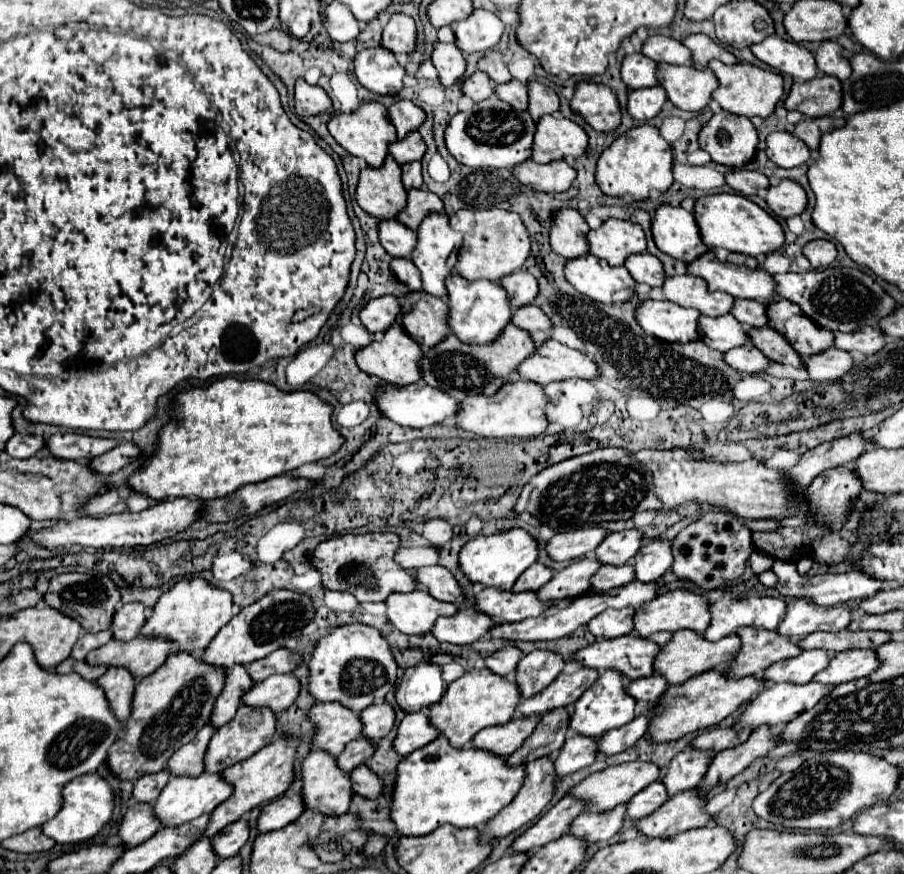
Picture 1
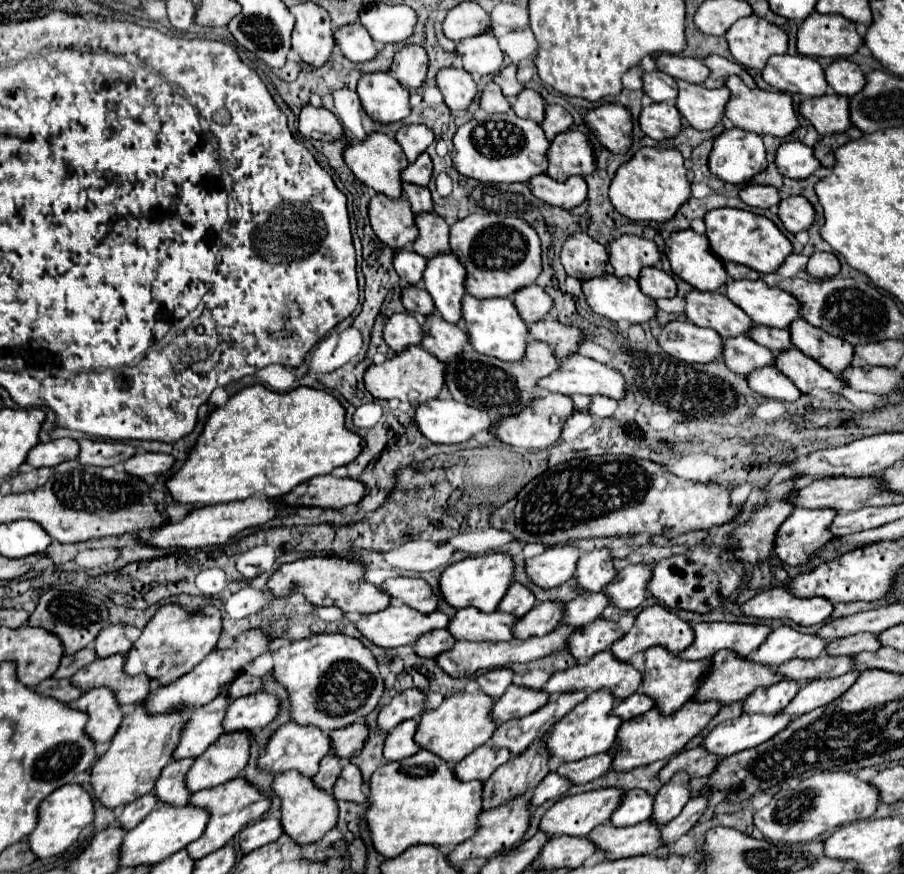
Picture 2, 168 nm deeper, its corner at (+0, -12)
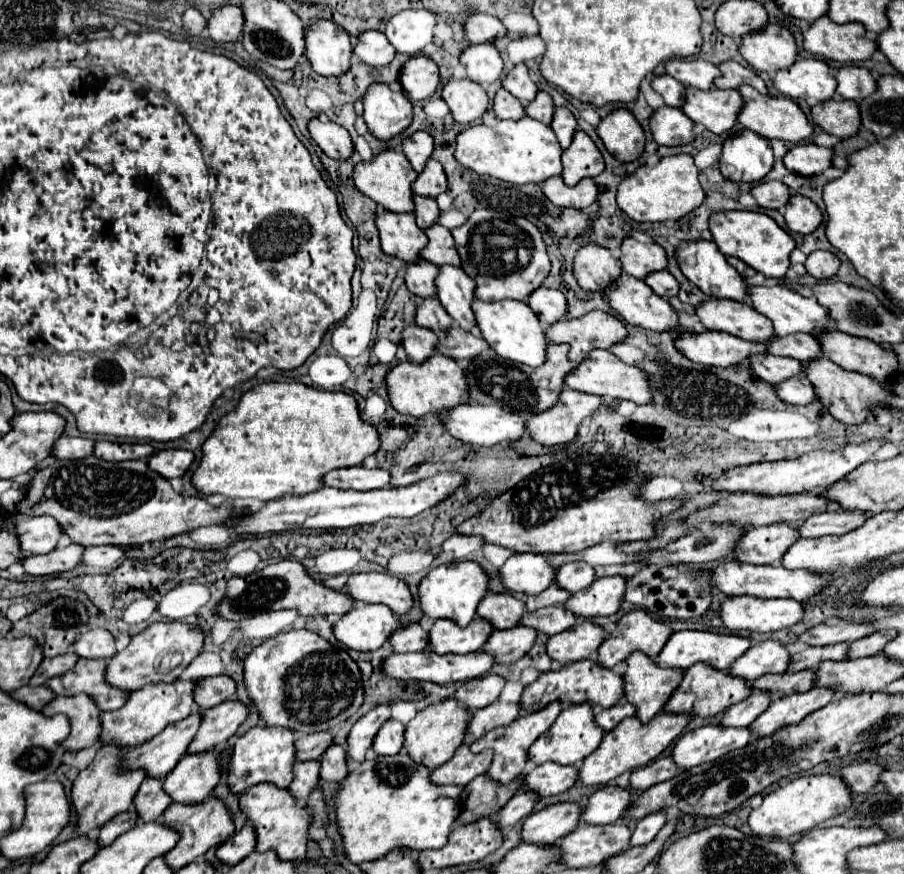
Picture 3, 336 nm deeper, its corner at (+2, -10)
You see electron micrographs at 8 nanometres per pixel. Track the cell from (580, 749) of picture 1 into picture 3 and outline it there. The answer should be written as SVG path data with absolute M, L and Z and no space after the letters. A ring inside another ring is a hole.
M524 790L524 792L518 792L496 816L494 820L498 822L500 828L508 828L508 826L514 826L520 818L528 816L534 808L534 804L538 802L538 794L534 790Z

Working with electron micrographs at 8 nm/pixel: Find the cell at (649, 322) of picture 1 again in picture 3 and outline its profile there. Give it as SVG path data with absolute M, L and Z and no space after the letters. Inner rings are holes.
M702 330L702 332L680 332L676 348L692 362L706 366L736 366L750 354L766 352L762 342L746 342L732 334Z

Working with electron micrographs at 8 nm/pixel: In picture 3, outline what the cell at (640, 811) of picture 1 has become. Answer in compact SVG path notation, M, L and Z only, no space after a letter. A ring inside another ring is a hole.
M604 786L596 790L584 808L582 820L588 824L612 824L624 816L628 802L632 802L632 792L620 786Z

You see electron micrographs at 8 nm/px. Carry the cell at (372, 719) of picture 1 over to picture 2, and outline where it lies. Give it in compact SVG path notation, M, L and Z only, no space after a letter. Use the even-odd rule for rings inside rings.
M350 724L346 728L338 728L330 732L330 746L338 758L350 760L360 754L366 736L368 736L368 728L364 724Z

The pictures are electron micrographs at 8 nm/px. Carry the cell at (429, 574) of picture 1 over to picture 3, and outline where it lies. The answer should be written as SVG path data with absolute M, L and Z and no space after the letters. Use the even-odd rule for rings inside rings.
M380 572L354 574L350 576L348 586L350 586L348 594L354 600L370 604L386 604L398 616L408 614L408 610L412 610L414 604L408 584L390 574L380 574Z

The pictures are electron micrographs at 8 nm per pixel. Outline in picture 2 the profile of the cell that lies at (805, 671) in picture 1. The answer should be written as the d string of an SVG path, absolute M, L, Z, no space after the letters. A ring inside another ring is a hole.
M782 680L768 688L758 688L758 692L750 694L742 704L744 714L776 714L794 698L800 684L794 680Z

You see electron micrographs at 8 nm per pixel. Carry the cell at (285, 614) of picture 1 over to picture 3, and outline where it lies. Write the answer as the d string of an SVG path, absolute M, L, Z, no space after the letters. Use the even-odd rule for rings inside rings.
M178 680L172 684L152 684L152 686L144 686L136 692L130 694L130 700L120 708L120 710L112 710L112 712L104 712L102 714L102 742L112 742L116 746L124 746L124 748L132 748L138 744L144 744L146 740L150 740L152 736L156 736L164 726L168 726L170 722L178 722L182 718L186 718L192 712L192 682L198 680Z

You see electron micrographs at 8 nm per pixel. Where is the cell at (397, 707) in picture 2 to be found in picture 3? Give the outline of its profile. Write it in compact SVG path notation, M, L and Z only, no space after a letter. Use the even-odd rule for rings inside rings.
M380 704L372 708L366 716L362 716L354 728L348 734L348 762L362 762L366 750L372 746L372 738L376 738L376 730L390 718L392 706L390 704Z

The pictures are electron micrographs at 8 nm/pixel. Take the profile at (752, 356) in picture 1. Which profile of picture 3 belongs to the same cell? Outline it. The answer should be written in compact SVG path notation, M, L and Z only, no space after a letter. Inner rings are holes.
M804 376L778 382L778 384L774 384L774 390L776 390L778 398L786 404L808 404L816 398L812 384Z

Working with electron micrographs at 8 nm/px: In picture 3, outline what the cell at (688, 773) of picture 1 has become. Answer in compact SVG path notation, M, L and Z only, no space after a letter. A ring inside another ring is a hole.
M660 810L656 814L650 814L648 818L642 818L636 828L634 828L634 834L632 834L632 846L642 846L642 844L648 844L654 840L654 836L660 832L660 828L666 824L668 816L666 814L660 814Z

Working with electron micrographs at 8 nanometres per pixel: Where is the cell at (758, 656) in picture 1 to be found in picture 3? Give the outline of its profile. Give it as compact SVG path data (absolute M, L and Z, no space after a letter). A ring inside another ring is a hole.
M698 662L692 668L684 672L684 678L676 692L672 694L670 702L664 706L666 712L690 712L694 716L714 716L718 712L724 712L728 706L748 698L752 694L752 686L748 682L740 682L740 678L732 678L728 672L712 670L712 666Z

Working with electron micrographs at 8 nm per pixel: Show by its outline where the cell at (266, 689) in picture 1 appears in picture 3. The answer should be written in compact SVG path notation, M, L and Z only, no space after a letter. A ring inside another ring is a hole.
M228 700L220 706L202 712L202 724L192 740L188 754L210 750L218 744L226 744L238 730L238 726L248 718L250 708L240 700Z

